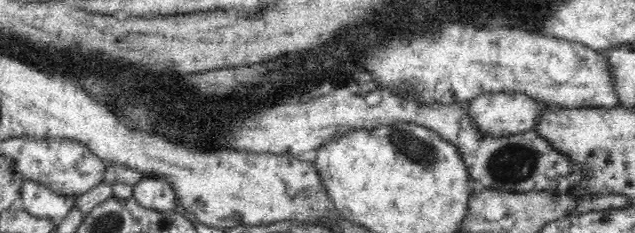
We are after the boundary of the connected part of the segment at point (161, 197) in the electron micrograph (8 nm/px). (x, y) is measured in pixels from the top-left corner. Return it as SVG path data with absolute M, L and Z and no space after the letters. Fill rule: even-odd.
M146 175L132 186L134 199L140 205L157 211L174 211L177 196L173 186L163 178Z

